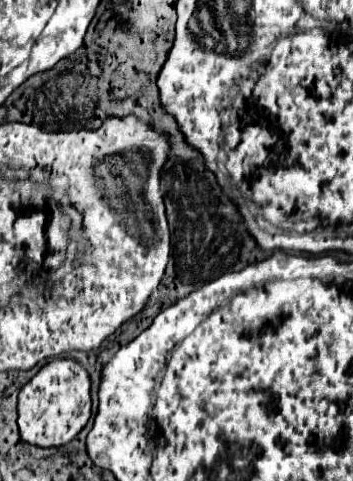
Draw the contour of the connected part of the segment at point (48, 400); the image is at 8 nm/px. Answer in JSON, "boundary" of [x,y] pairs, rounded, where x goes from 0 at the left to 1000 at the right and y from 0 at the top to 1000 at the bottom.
{"boundary":[[[150,748],[127,757],[54,815],[48,881],[71,919],[139,931],[201,919],[258,865],[252,778],[207,748]]]}

